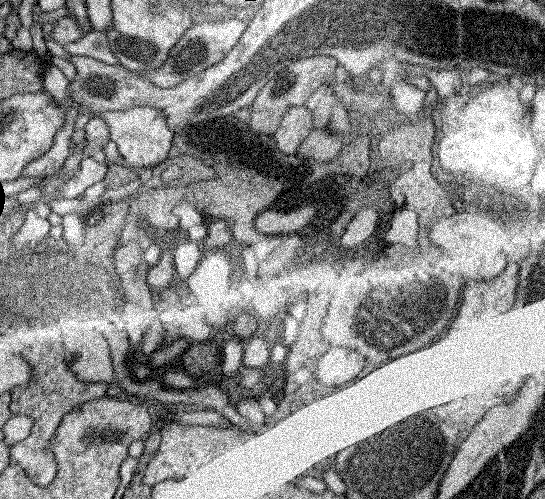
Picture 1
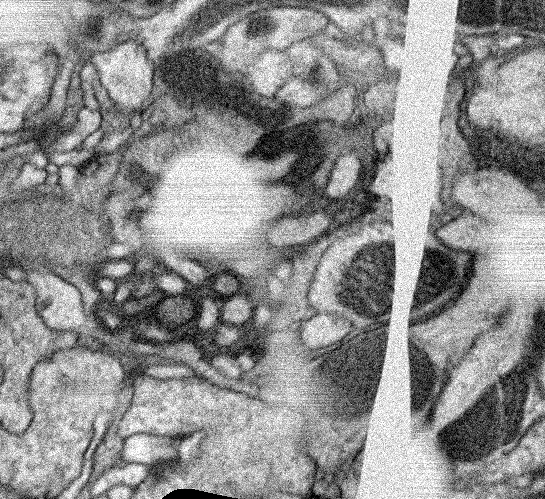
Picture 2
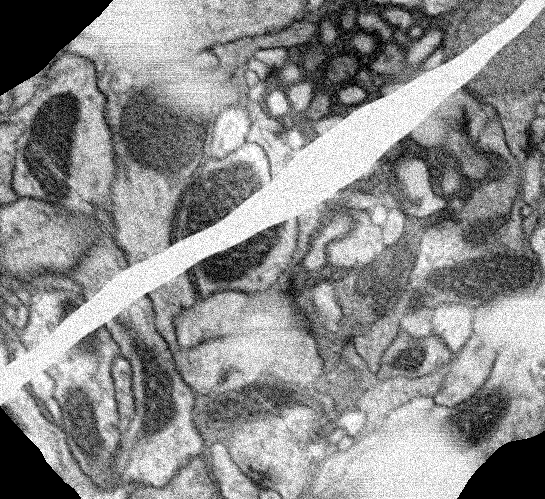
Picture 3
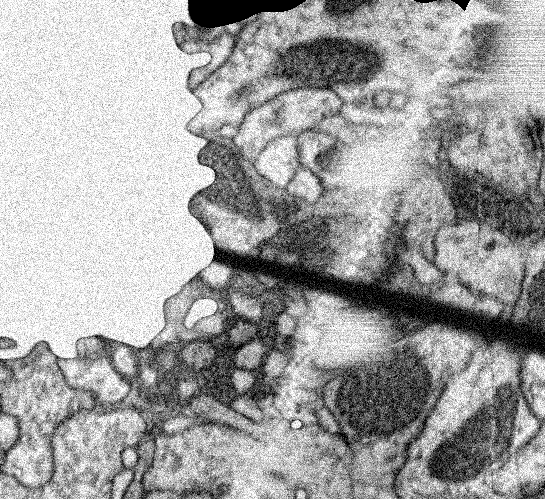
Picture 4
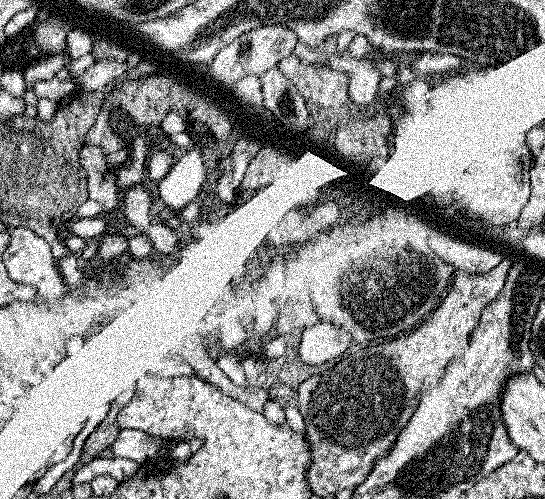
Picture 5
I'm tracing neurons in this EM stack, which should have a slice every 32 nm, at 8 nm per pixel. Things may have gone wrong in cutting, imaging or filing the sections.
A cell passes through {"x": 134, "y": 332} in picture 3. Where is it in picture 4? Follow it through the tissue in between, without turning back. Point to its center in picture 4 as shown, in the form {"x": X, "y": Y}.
{"x": 480, "y": 420}

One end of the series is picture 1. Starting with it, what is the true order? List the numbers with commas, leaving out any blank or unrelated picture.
1, 2, 5, 4, 3

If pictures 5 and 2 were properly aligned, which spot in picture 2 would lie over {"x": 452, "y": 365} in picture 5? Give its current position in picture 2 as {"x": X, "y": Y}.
{"x": 481, "y": 342}

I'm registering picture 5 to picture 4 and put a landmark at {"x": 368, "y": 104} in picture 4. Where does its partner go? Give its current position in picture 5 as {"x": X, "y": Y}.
{"x": 319, "y": 41}

